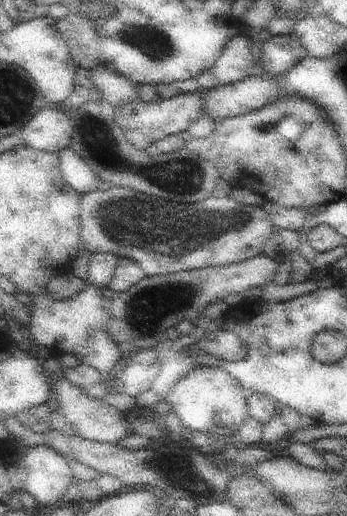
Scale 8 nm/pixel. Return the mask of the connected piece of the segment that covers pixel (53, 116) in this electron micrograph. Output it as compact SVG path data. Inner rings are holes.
M47 103L28 120L21 133L31 148L58 153L70 147L74 126L58 105Z

